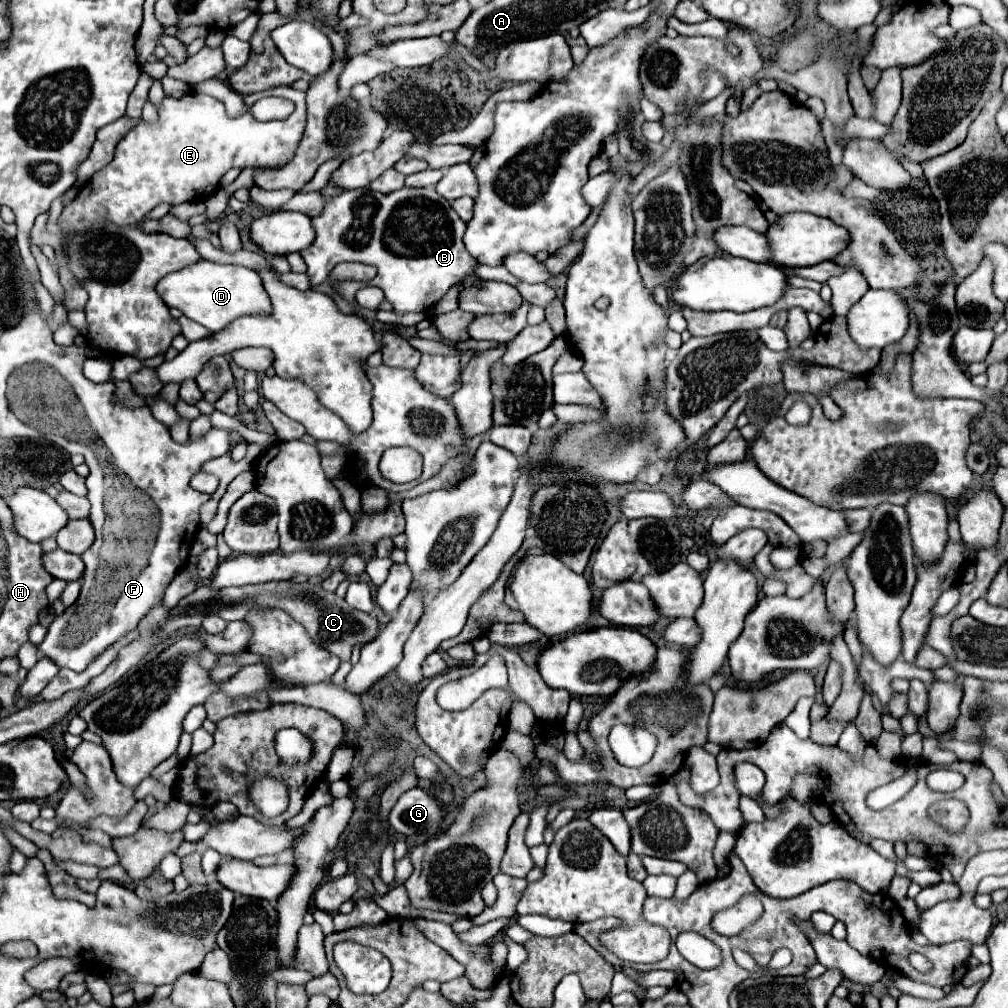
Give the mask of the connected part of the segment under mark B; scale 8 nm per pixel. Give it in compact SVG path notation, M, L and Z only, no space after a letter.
M433 186L427 188L407 188L381 194L369 188L345 190L339 196L327 198L323 214L311 220L315 230L315 240L311 246L301 250L307 264L307 276L313 286L323 284L333 266L339 262L363 262L377 268L377 276L369 282L385 292L385 298L399 313L421 312L435 305L446 292L460 283L465 276L475 276L477 260L469 256L463 246L465 222L455 214L451 204L435 192Z

